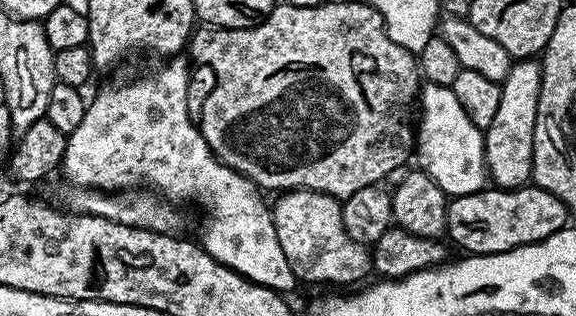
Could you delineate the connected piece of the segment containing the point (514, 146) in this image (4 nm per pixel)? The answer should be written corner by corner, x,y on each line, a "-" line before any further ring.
534,59
513,62
508,75
501,83
500,107
492,123
484,131
486,143
486,171
489,180
500,189
517,189
531,180
532,151
536,131
538,96
542,86
542,66

